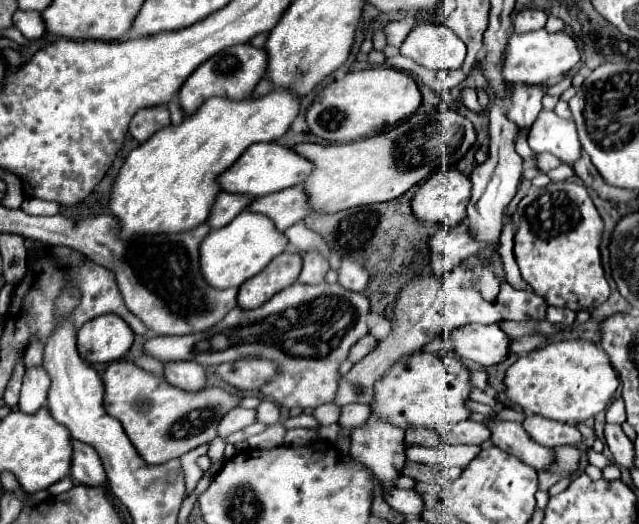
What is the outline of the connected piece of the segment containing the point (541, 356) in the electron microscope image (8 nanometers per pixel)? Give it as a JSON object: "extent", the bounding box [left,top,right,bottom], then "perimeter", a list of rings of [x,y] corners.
{"extent":[505,339,619,425],"perimeter":[[[567,339],[549,343],[543,349],[531,351],[519,357],[505,375],[507,395],[513,403],[521,405],[523,411],[537,413],[547,419],[577,425],[605,411],[619,387],[619,375],[611,367],[609,355],[593,341]]]}

